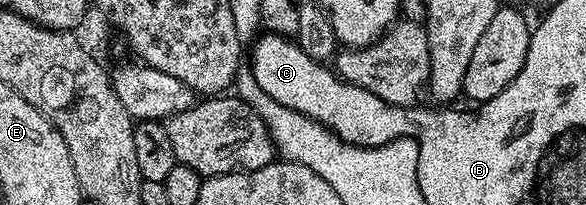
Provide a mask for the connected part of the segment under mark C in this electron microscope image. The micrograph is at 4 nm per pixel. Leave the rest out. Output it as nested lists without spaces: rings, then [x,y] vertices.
[[[264,32],[251,43],[250,49],[252,75],[266,96],[294,112],[302,112],[315,122],[321,122],[342,141],[355,146],[381,146],[383,142],[393,142],[401,137],[402,131],[412,130],[405,107],[386,104],[378,96],[368,94],[366,88],[344,81],[335,69],[306,56],[291,37]]]

